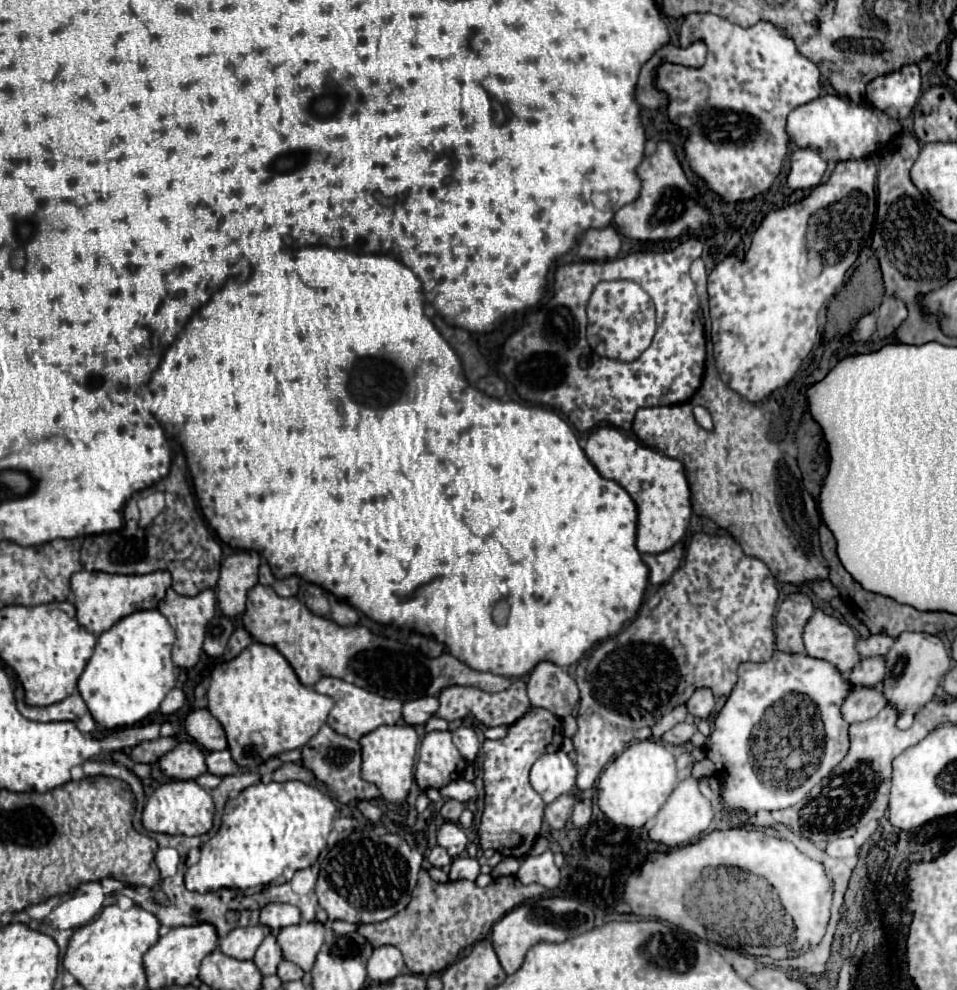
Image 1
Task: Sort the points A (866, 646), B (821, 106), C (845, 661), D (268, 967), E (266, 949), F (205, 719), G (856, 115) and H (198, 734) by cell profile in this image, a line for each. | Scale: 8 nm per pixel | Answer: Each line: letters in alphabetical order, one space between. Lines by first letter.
A
B G
C
D E
F H

